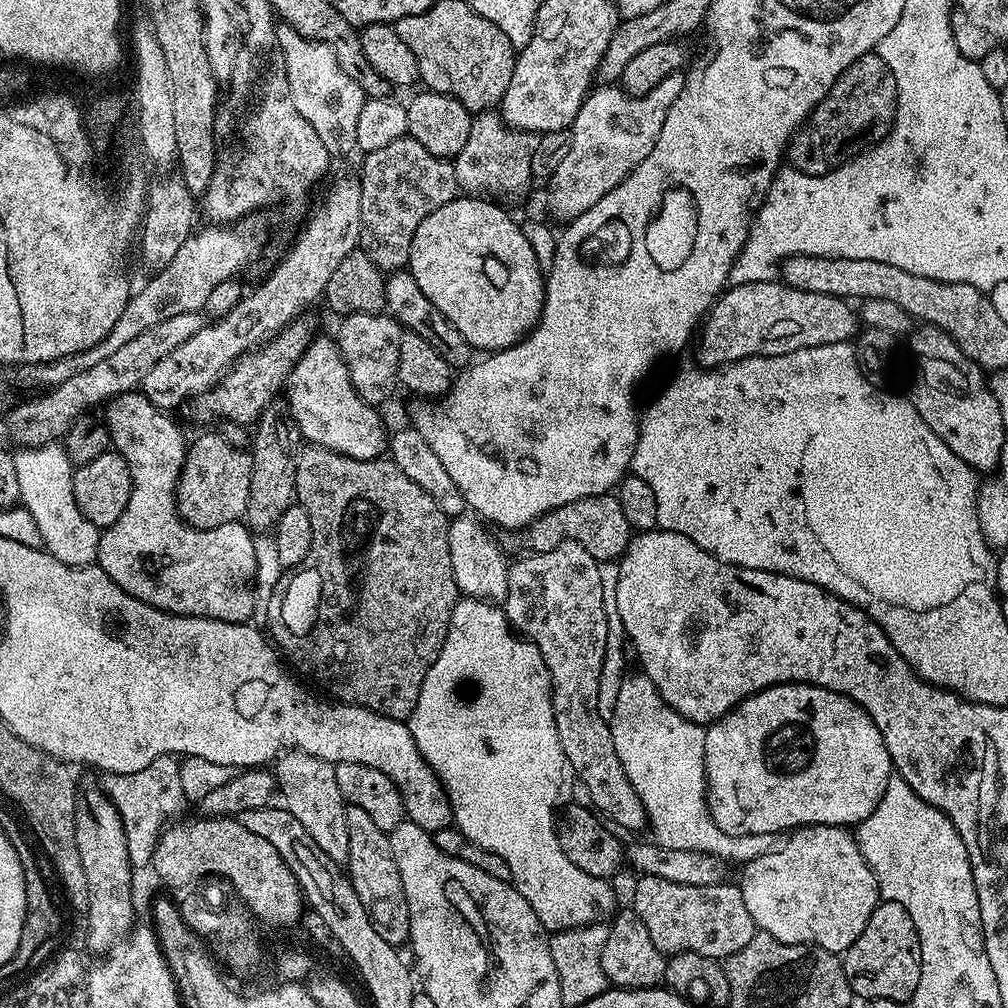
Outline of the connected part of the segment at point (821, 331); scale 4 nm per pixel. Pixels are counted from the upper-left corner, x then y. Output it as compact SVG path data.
M775 279L758 281L753 284L731 285L721 292L719 300L708 311L702 324L700 336L699 363L705 369L721 368L734 360L744 360L748 356L785 356L799 348L813 348L827 344L842 344L857 335L858 316L849 301L830 294L810 294L806 290L791 288Z

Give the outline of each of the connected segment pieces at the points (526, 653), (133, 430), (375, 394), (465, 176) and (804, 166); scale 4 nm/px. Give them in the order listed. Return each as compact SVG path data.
M461 598L454 606L454 614L450 618L450 630L446 634L446 642L438 654L438 658L426 670L426 678L422 682L422 690L418 694L418 702L414 706L412 715L406 721L408 729L412 731L414 742L418 750L426 758L426 762L436 771L436 777L440 779L440 785L446 790L448 801L452 807L452 819L455 827L460 829L470 842L482 846L482 850L494 850L494 854L499 854L506 858L506 866L510 866L510 881L512 887L530 902L530 910L538 914L538 922L549 933L558 933L571 928L581 928L587 924L603 924L611 921L617 911L616 892L611 888L609 881L603 876L586 874L586 870L578 870L560 845L560 839L556 837L557 821L552 821L552 807L556 804L556 799L560 796L560 787L564 784L564 772L566 773L566 761L564 751L558 738L558 726L554 722L554 706L552 705L552 679L550 670L542 658L542 654L537 650L535 644L527 638L521 638L508 623L507 616L504 615L503 607L486 600L470 600Z
M139 391L113 397L104 410L102 419L108 426L112 448L126 458L130 466L132 489L122 518L101 531L95 563L107 576L114 578L126 594L163 612L173 612L176 616L205 616L231 624L251 621L256 579L253 533L240 522L217 528L191 528L176 509L176 483L182 474L186 451L183 430L171 420L167 411L152 404Z
M350 314L339 321L340 329L334 332L334 339L340 348L346 370L350 374L350 382L354 390L367 404L381 406L392 396L392 391L398 388L398 342L402 324L387 314Z
M499 111L475 113L470 138L466 138L466 146L462 146L460 153L454 157L461 189L468 194L491 194L493 197L516 196L526 191L528 183L534 180L531 163L534 162L534 150L538 150L540 137L541 133L538 132L509 128Z
M867 52L834 82L822 103L809 114L792 137L786 160L799 172L821 176L884 140L896 120L896 79L875 52Z

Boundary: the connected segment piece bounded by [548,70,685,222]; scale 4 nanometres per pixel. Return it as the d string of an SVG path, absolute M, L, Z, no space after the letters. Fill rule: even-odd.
M674 71L666 78L662 78L662 82L654 86L654 90L650 90L650 94L645 96L632 96L619 86L596 86L589 91L570 129L572 134L570 151L566 153L565 160L559 164L558 170L554 170L550 178L552 189L548 192L548 212L554 219L571 222L586 214L586 210L590 210L594 202L606 198L606 194L610 194L614 186L623 182L643 162L646 154L654 150L658 134L662 134L662 126L666 122L670 106L674 106L678 94L682 94L684 78L683 71Z

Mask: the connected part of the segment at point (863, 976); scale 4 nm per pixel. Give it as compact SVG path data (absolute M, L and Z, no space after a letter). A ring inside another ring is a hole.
M885 900L877 904L866 930L849 946L842 956L846 982L853 997L867 1002L874 998L890 998L901 1002L911 1001L914 990L918 990L918 978L922 974L920 939L906 906Z

